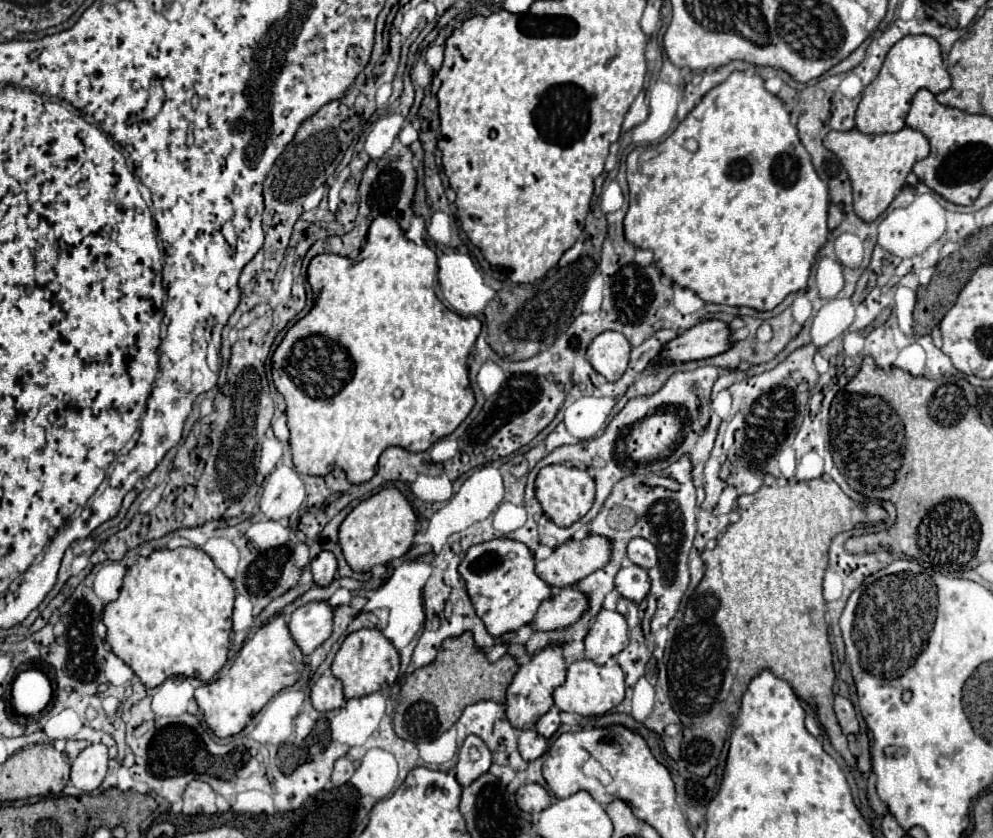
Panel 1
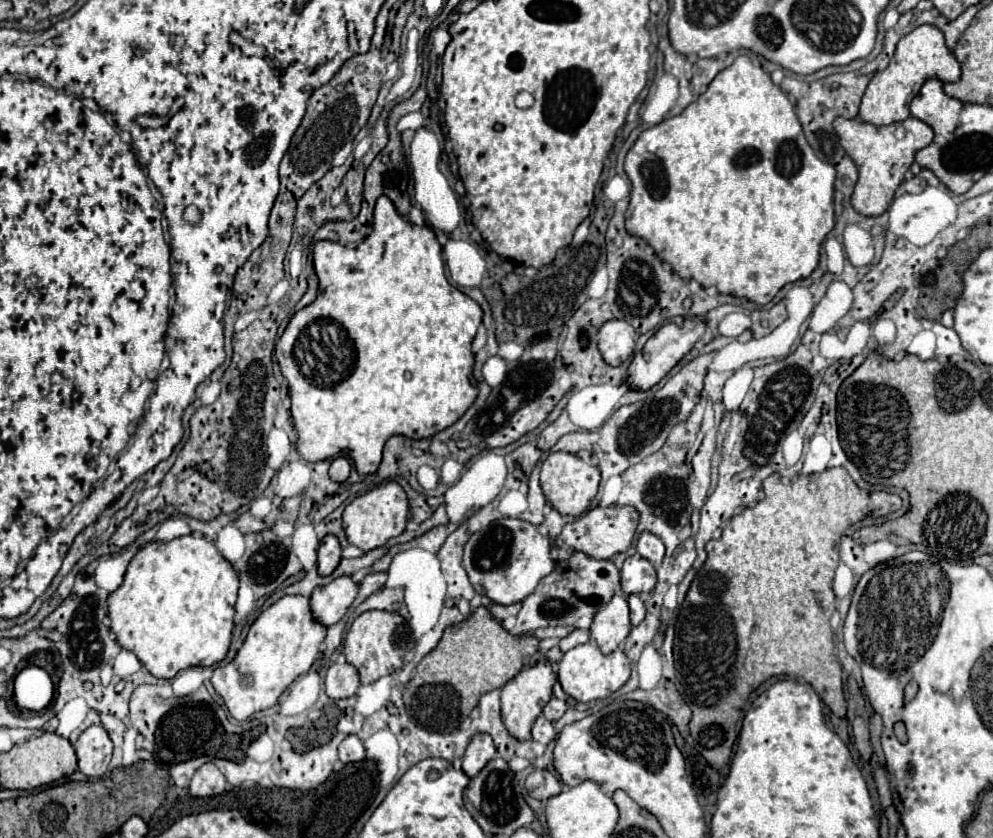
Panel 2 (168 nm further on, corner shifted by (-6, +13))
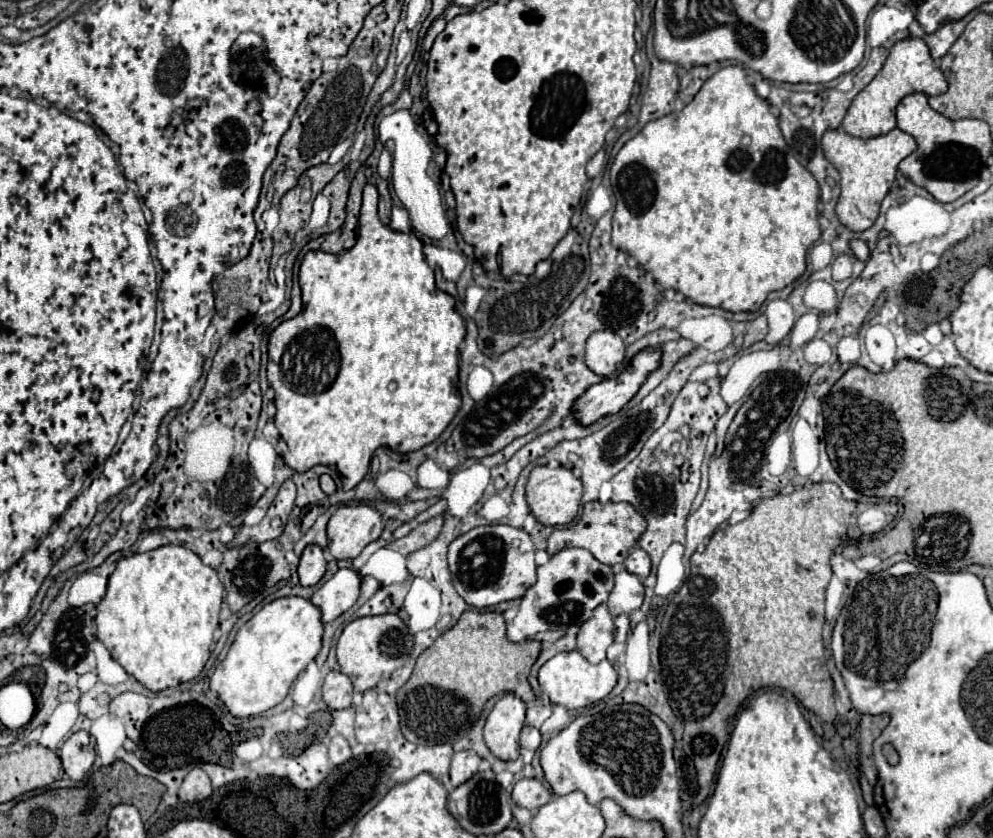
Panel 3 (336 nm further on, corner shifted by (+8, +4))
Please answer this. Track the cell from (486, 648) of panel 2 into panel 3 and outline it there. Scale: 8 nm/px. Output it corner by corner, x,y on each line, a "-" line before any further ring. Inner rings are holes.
467,610
453,628
443,632
433,642
433,646
429,646
417,658
411,678
399,688
397,706
399,706
403,736
413,744
455,742
455,738
459,740
461,736
465,736
469,732
471,724
479,718
483,704
499,692
513,692
513,694
521,696
529,706
535,704
537,696
529,686
529,672
539,656
539,650
541,650
541,642
537,642
537,640
525,640
519,644
509,642
505,636
503,614

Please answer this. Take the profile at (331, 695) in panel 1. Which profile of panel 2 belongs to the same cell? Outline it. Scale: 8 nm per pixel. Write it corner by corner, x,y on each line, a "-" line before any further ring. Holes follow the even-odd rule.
337,661
329,667
325,677
325,691
331,699
353,697
359,691
359,673
351,663

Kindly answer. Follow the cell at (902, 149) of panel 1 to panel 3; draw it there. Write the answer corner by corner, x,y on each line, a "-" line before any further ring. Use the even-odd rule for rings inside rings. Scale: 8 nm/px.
899,128
867,140
849,136
847,132
841,130
827,130
823,134
821,144
823,144
825,158
837,168
841,176
841,196
835,208
837,218
853,232
863,232
871,228
879,216
881,200
887,196
895,180
899,162
917,148
915,138

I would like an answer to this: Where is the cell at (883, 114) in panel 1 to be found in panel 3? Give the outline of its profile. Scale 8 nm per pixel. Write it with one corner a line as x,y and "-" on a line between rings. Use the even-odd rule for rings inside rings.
921,38
899,40
889,50
889,56
883,68
879,70
879,74
851,102
843,118
843,128
847,134
859,138
873,138
887,134
889,130
895,128
895,108
901,102
901,98
905,98
911,92
925,92
927,96
939,96
945,90
947,90
947,80
943,72
935,68
927,44

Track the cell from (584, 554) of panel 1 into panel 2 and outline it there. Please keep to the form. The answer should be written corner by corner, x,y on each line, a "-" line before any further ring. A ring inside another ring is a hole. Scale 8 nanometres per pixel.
593,507
589,509
585,515
581,515
577,521
567,523
561,531
561,535
553,541
551,547
551,557
555,561
563,561
569,559
575,551
583,551
595,559
611,559
617,553
623,553
631,547
631,541
635,537
639,525
639,513
635,513
635,509
627,507

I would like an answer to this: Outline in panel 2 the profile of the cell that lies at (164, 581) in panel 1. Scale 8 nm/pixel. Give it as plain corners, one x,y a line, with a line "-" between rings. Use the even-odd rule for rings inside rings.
191,533
169,543
151,541
135,553
129,561
125,581
107,599
111,631
117,635
117,643
133,651
151,675
169,681
183,669
209,667
225,659
231,643
237,587
237,571
203,535

